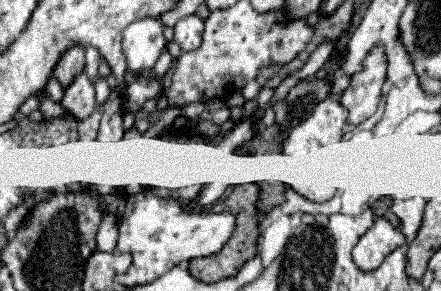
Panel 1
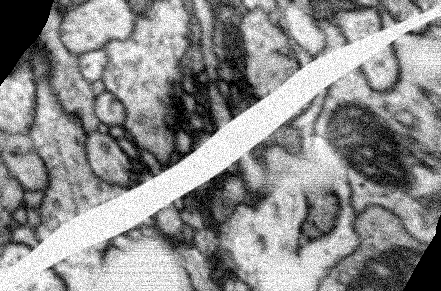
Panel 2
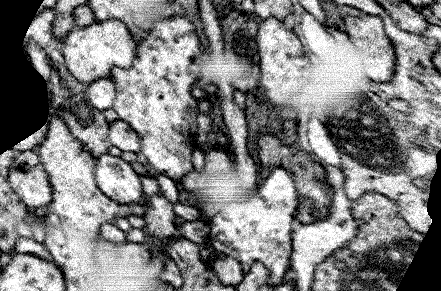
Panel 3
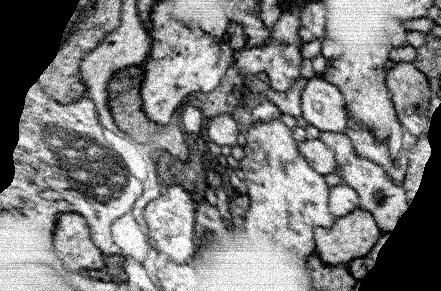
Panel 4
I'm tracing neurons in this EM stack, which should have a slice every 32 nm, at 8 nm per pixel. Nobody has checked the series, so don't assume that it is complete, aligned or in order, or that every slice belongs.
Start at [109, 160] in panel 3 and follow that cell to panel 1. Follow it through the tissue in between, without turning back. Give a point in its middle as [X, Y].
[142, 44]

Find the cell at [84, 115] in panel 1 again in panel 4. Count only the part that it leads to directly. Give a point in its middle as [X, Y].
[313, 16]

